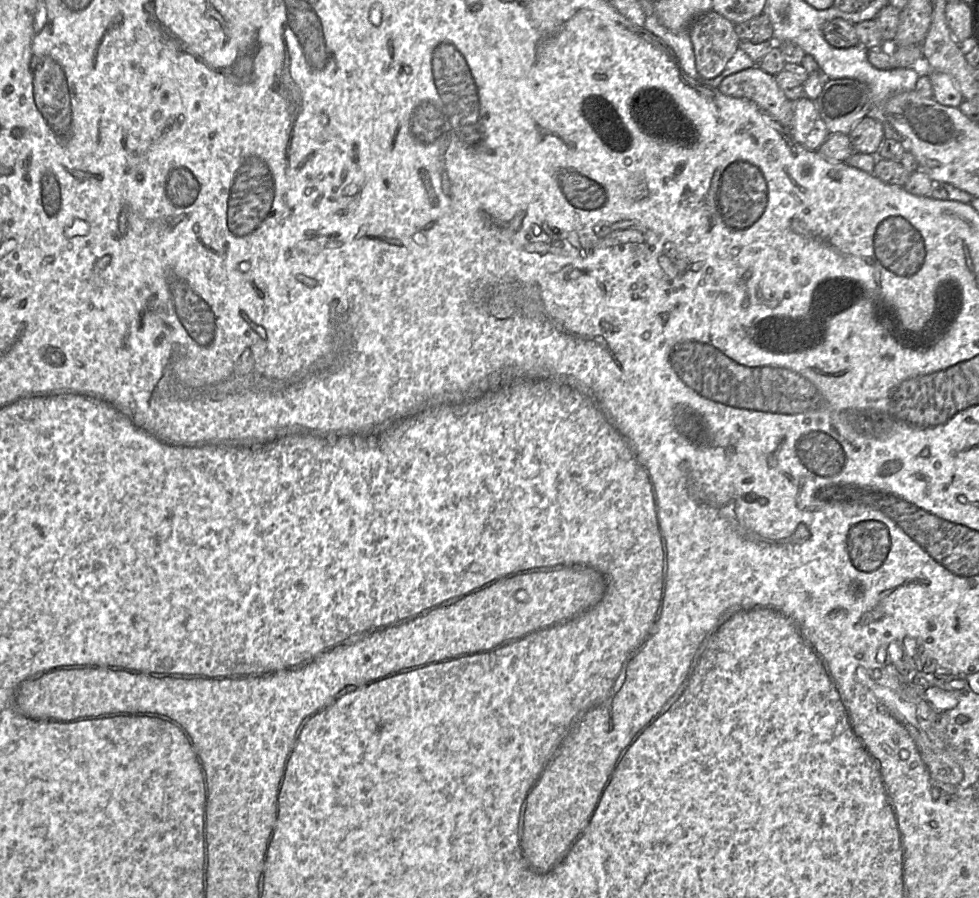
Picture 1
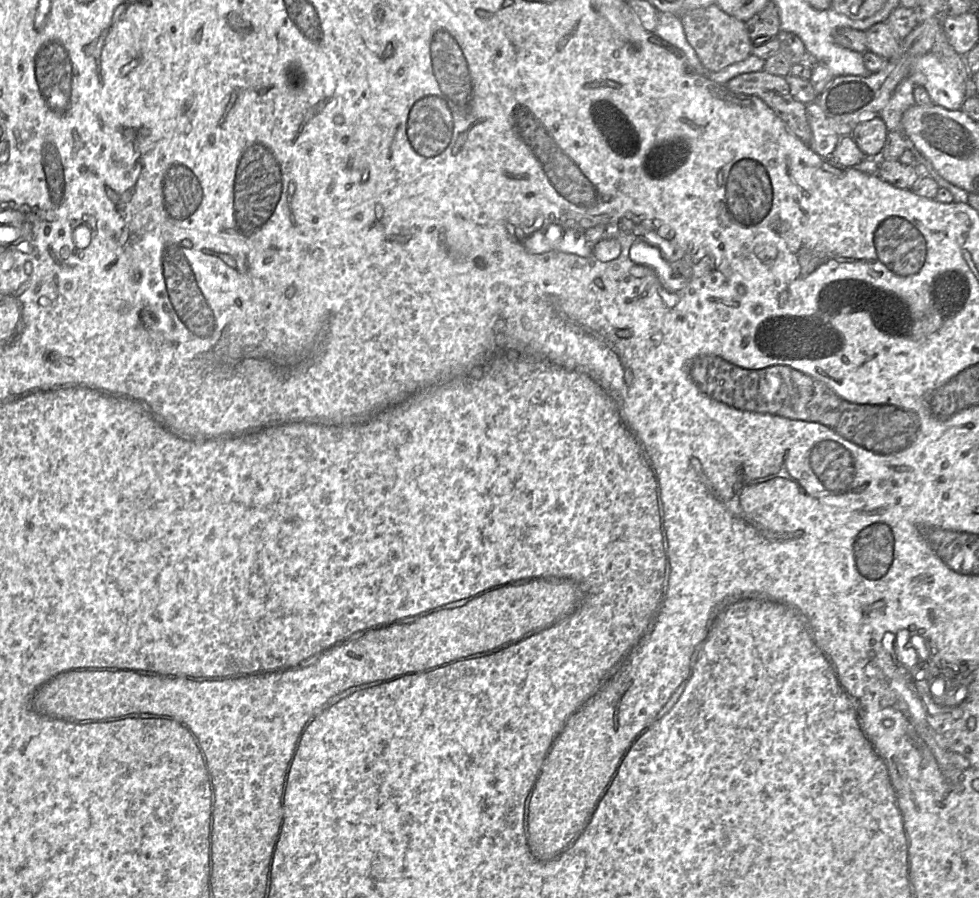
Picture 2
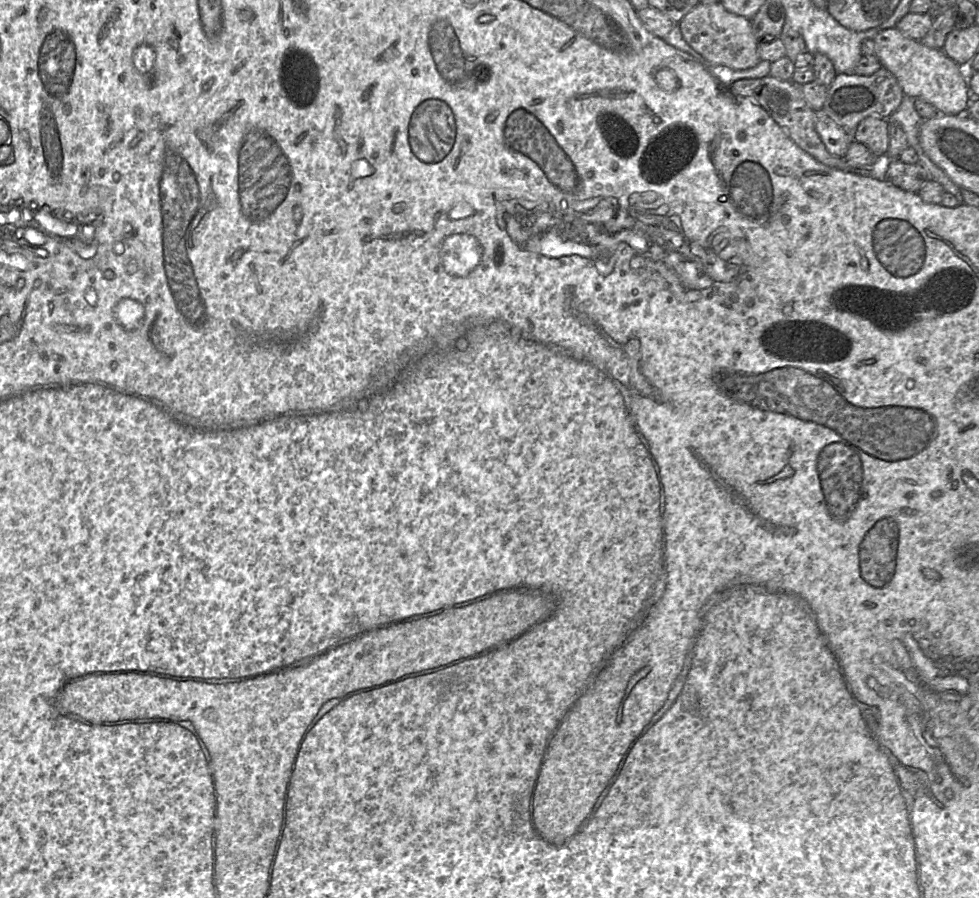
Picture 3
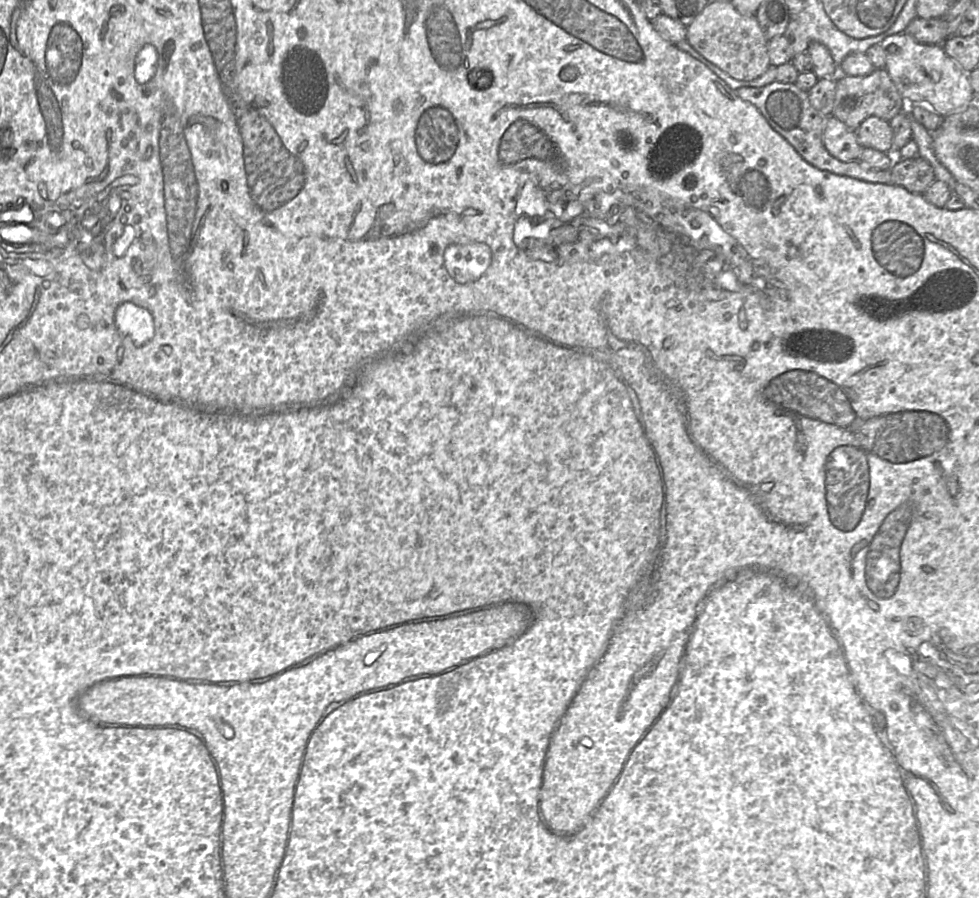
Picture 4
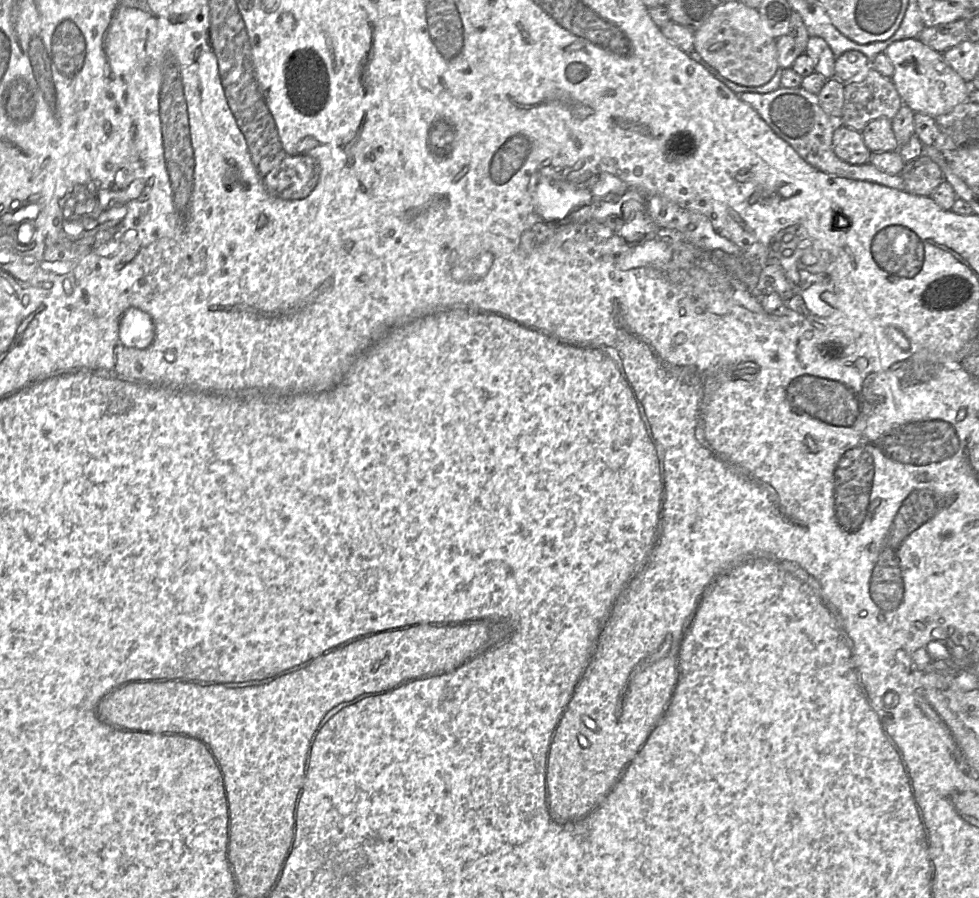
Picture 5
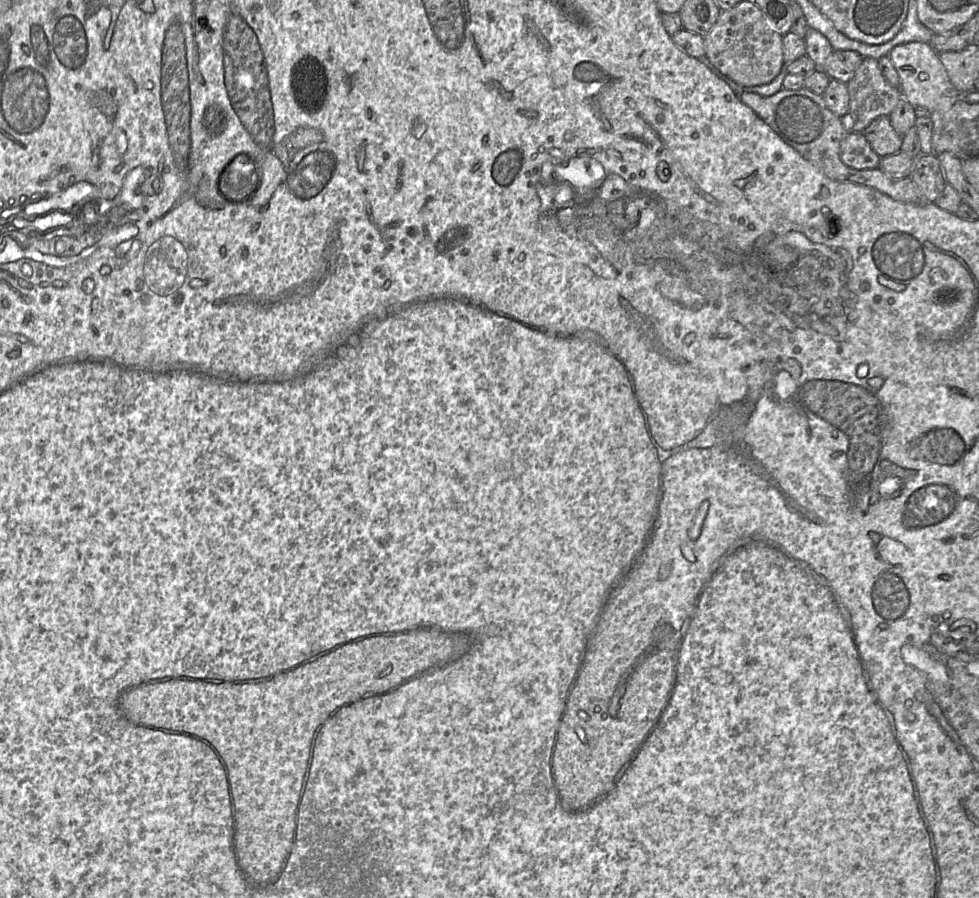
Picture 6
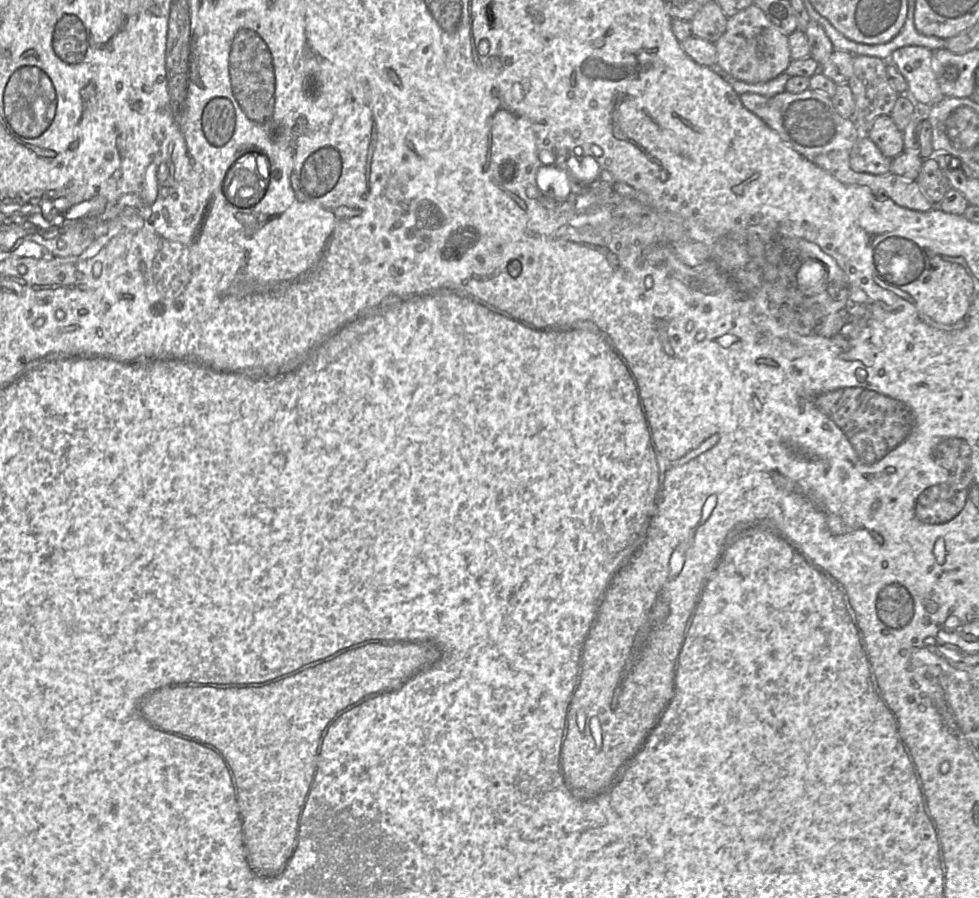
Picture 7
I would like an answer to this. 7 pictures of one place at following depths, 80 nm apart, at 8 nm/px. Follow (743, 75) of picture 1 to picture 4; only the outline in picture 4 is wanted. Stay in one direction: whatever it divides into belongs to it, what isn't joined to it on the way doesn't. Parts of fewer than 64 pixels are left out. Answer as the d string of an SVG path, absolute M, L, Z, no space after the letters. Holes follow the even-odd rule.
M774 81L763 87L741 87L735 91L742 100L753 104L769 125L784 137L805 161L814 167L871 183L891 184L890 170L872 169L860 161L843 162L826 150L823 143L823 133L828 116L816 110L809 101L808 93L798 88L795 83Z

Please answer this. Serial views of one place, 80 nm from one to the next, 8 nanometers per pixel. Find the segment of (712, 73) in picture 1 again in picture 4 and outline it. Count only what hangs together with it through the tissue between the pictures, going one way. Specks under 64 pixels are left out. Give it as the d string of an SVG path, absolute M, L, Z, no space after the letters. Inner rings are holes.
M709 1L703 11L687 26L686 40L704 58L736 80L757 79L770 66L768 40L753 16L740 14L730 3Z

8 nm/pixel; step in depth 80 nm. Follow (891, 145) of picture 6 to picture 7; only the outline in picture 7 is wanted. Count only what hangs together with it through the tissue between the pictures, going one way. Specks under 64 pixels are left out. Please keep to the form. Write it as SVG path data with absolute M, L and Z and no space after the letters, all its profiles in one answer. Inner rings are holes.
M889 115L877 117L866 136L890 160L904 150L903 132L901 132Z

